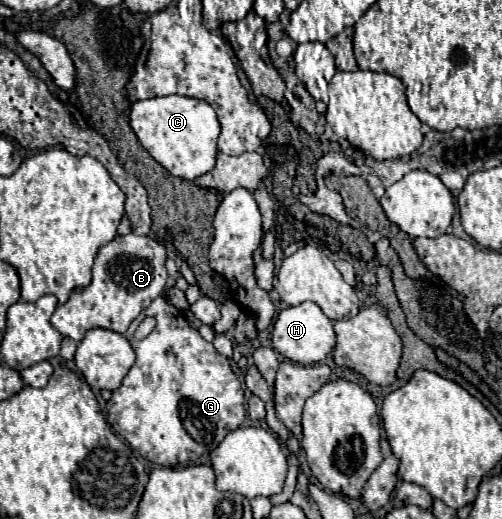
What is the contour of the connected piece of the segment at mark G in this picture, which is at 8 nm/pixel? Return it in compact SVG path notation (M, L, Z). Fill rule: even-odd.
M166 297L154 299L152 305L132 321L124 337L136 351L136 363L112 393L106 411L110 427L144 459L162 467L184 465L216 449L228 431L244 423L244 387L234 375L230 361L220 355L212 343L204 341ZM144 317L154 317L156 327L146 339L136 341L134 327L138 327Z

